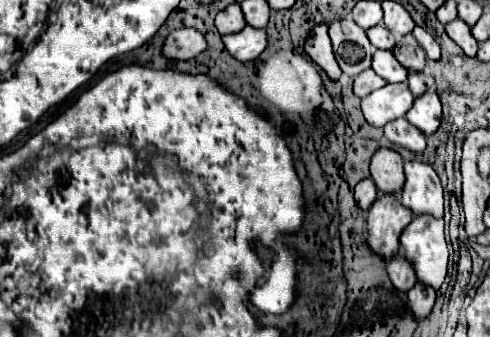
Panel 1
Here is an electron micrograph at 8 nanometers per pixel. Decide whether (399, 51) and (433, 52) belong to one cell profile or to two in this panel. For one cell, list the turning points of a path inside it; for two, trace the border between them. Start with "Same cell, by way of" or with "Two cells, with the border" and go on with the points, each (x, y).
Two cells, with the border (412, 33), (415, 36), (417, 43), (421, 45), (421, 47), (425, 50), (426, 56), (428, 57), (428, 61)

